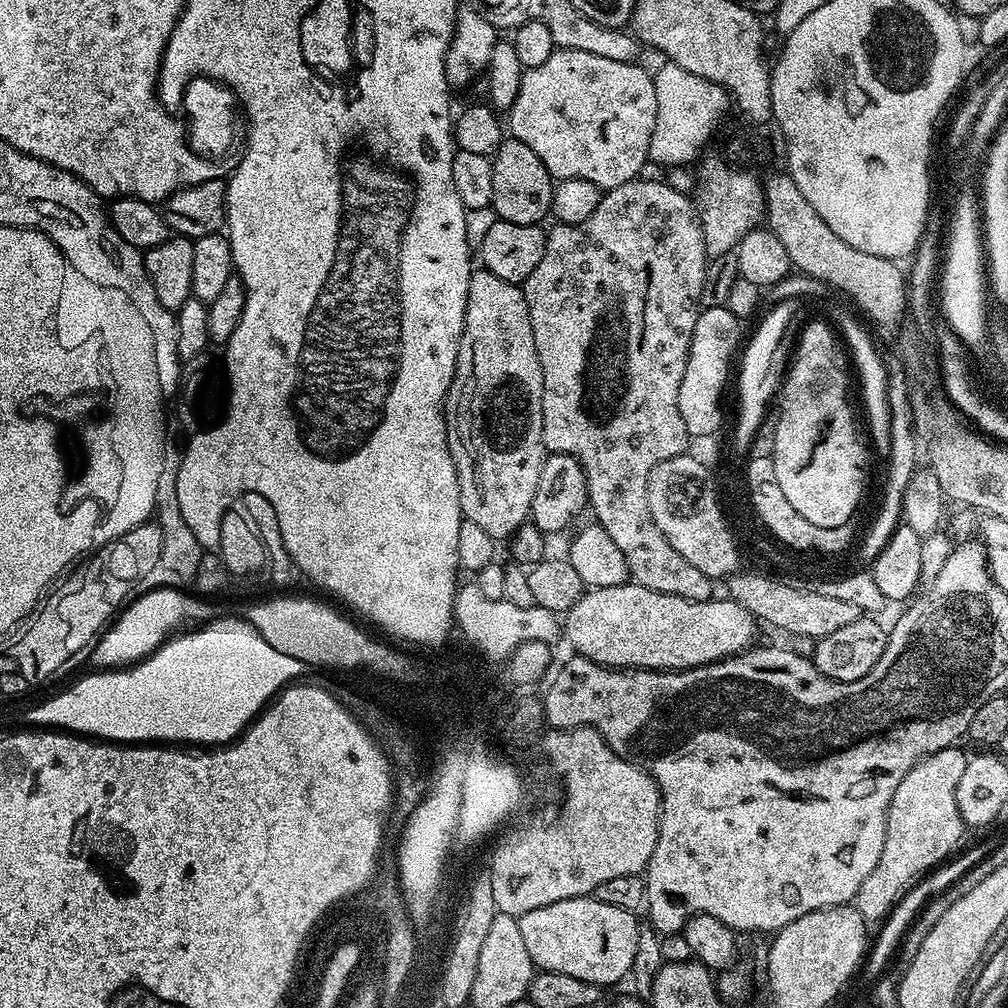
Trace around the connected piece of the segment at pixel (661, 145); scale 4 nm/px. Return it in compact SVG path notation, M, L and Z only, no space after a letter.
M664 62L660 69L655 69L652 81L658 98L658 114L654 118L654 134L650 134L648 159L653 165L665 164L668 170L688 166L719 126L728 104L730 108L730 93L720 84L698 78L698 74L690 74L690 70L682 70L682 66L671 62Z

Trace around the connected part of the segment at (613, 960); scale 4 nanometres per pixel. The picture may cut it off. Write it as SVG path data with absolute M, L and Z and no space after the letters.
M586 895L554 902L550 906L538 906L538 910L530 910L530 914L522 914L518 919L522 930L522 942L526 942L526 951L530 953L533 965L537 969L570 974L570 978L582 978L582 982L601 986L616 984L632 971L634 954L638 951L641 925L637 913L627 912L618 906L606 906L606 902L598 902L591 895Z

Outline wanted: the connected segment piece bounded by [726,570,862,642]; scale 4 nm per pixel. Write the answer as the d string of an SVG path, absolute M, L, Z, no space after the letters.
M737 571L727 577L727 595L734 602L742 605L757 621L769 624L780 632L789 632L795 638L817 641L826 634L834 634L842 626L860 619L858 606L850 602L842 602L839 598L829 598L827 594L812 593L810 590L800 589L791 583L783 584L780 580L771 580L760 572Z

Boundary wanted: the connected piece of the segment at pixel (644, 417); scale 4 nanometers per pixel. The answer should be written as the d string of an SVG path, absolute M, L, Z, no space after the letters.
M637 178L617 188L607 189L601 195L598 202L598 210L594 210L594 214L590 214L590 218L586 218L586 222L578 222L577 224L553 223L553 228L549 227L546 232L548 241L546 242L546 250L542 254L542 262L538 262L538 266L534 266L534 274L530 274L530 278L526 278L523 282L524 297L530 310L530 326L534 334L534 350L538 350L538 362L542 366L542 438L544 439L545 449L549 453L565 452L567 456L576 457L576 461L582 466L582 470L586 474L586 482L588 483L588 508L590 512L596 515L593 516L595 523L600 524L602 530L606 530L606 534L610 534L610 539L618 545L618 550L622 550L622 558L626 558L628 575L635 583L646 586L646 590L658 590L658 594L674 594L678 598L686 598L687 600L711 600L714 596L714 592L712 592L713 577L702 574L702 570L698 570L692 563L686 562L686 558L682 558L682 554L678 554L678 550L674 550L674 546L670 546L670 542L666 542L666 534L662 534L662 530L658 530L658 526L650 514L650 502L648 501L648 479L654 470L654 466L666 458L683 456L689 451L688 443L690 443L690 437L686 430L686 422L682 422L682 413L678 410L678 390L682 386L682 378L686 374L686 362L688 361L688 351L690 350L690 338L694 334L694 322L698 322L702 311L700 295L702 294L704 270L708 267L710 257L704 245L704 235L702 234L700 217L697 213L695 203L685 193L679 192L677 188L673 188L671 184L665 182L663 179L660 179L661 181L644 179Z

